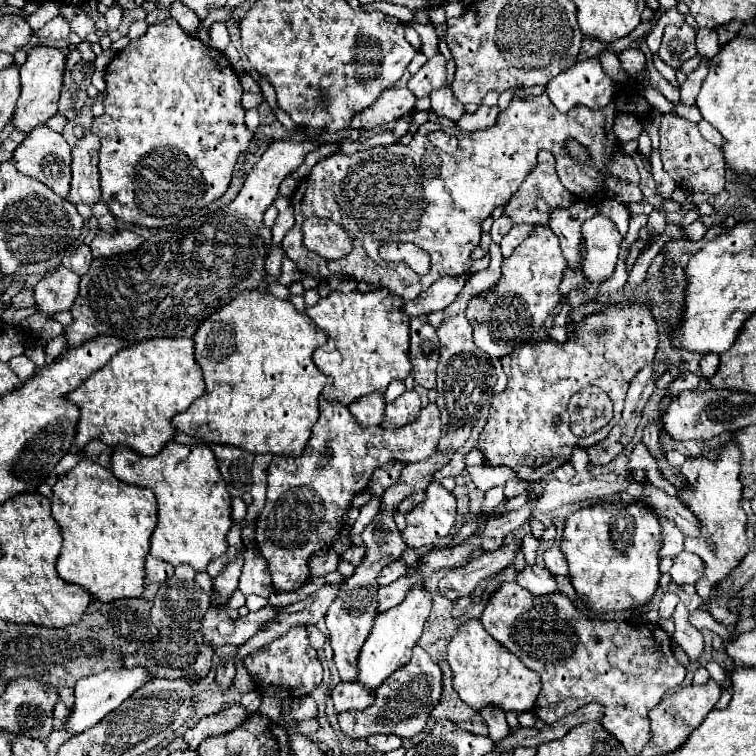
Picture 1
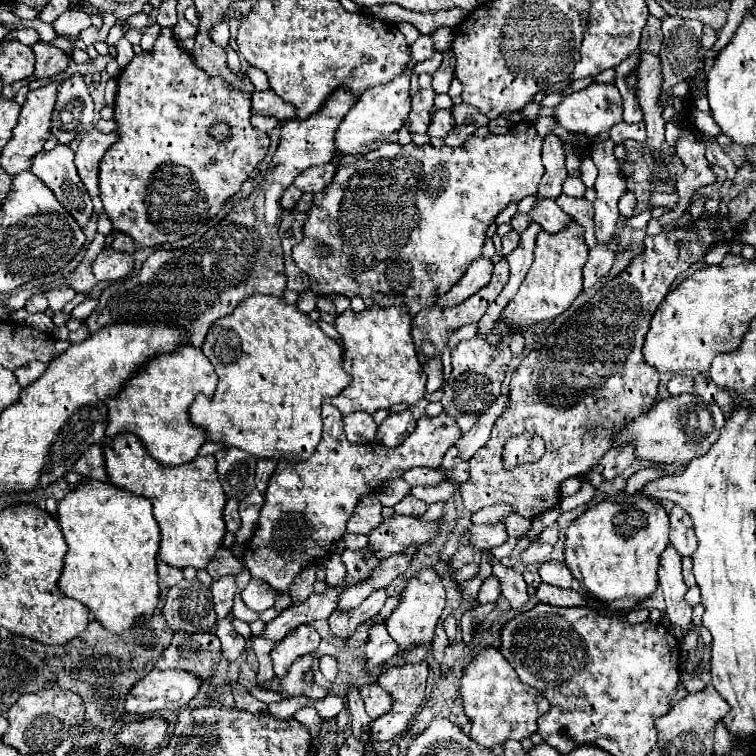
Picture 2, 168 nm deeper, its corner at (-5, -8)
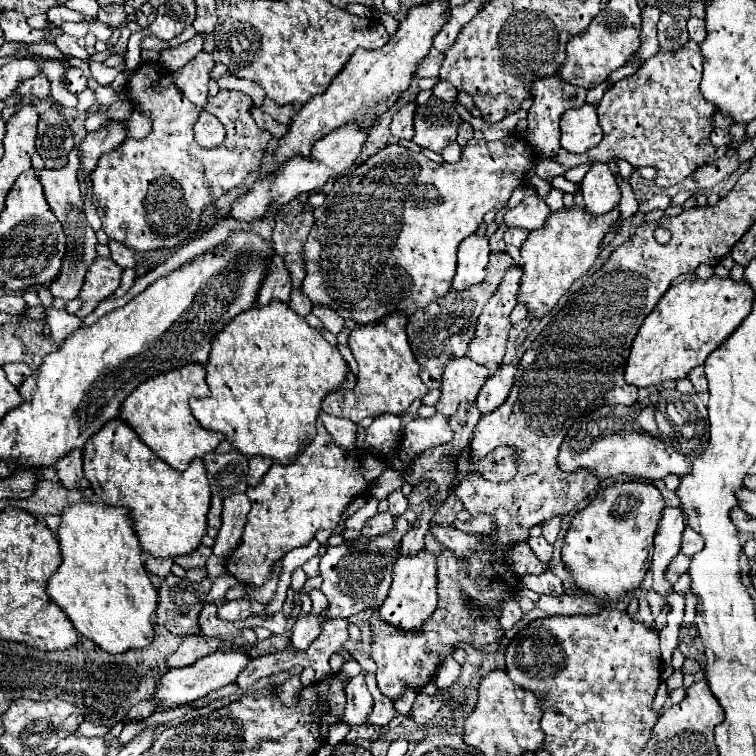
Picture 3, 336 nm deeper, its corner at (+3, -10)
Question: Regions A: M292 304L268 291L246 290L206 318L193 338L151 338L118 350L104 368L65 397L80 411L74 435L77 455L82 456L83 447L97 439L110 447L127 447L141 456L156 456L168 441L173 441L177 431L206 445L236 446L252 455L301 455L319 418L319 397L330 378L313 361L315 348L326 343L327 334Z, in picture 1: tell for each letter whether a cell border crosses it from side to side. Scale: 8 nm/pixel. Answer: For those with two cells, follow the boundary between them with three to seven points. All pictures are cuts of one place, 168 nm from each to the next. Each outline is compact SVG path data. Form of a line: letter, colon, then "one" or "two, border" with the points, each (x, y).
A: two, border (193, 338), (193, 355), (201, 371), (204, 389), (185, 410), (170, 419), (177, 430)

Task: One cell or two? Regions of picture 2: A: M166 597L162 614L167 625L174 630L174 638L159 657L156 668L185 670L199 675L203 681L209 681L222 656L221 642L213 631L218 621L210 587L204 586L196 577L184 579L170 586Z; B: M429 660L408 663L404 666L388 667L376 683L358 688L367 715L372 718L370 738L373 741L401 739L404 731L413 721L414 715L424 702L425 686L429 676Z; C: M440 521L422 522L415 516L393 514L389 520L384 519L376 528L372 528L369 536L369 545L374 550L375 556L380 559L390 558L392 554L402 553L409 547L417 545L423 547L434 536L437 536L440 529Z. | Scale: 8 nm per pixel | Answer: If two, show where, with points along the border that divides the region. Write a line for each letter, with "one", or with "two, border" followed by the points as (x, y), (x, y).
A: two, border (212, 630), (193, 632), (174, 632)
B: two, border (375, 683), (378, 683), (390, 696), (392, 706), (388, 712), (372, 720)
C: one

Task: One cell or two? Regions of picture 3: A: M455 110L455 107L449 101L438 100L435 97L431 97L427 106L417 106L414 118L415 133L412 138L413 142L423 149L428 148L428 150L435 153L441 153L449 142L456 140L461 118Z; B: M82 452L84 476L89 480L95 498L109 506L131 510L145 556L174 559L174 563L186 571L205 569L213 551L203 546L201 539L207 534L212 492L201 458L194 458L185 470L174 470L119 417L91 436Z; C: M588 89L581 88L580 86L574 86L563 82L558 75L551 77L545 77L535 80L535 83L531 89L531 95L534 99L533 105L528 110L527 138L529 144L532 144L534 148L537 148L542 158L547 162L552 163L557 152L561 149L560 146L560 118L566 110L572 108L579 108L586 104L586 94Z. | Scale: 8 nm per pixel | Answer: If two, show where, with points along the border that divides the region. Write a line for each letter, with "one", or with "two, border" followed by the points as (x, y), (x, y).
A: one
B: two, border (201, 545), (199, 544), (189, 553), (173, 558)
C: one

